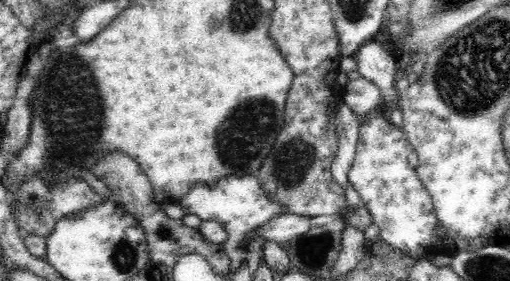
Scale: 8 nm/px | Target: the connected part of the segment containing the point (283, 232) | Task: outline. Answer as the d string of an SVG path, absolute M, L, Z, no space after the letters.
M299 214L274 215L268 222L260 225L255 232L261 236L263 242L278 242L283 244L294 236L310 230L310 220L302 218Z

